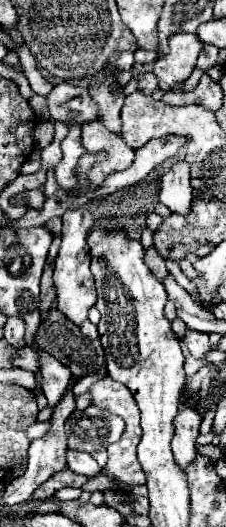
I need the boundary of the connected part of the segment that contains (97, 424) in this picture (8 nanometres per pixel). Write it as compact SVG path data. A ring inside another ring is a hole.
M94 405L84 411L74 411L66 421L68 449L96 453L118 441L124 431L124 421Z

